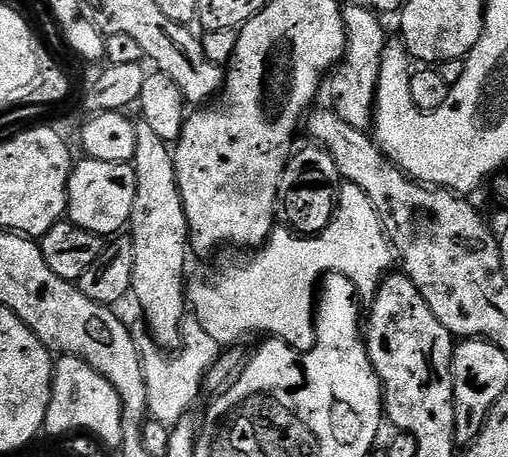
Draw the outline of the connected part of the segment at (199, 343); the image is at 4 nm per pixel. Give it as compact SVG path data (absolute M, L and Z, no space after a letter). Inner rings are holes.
M188 315L182 323L182 343L178 350L160 348L145 328L135 328L133 335L144 367L149 405L147 412L153 420L169 429L174 428L182 417L191 412L190 407L197 399L200 389L203 389L207 374L221 357L222 346L192 315Z

